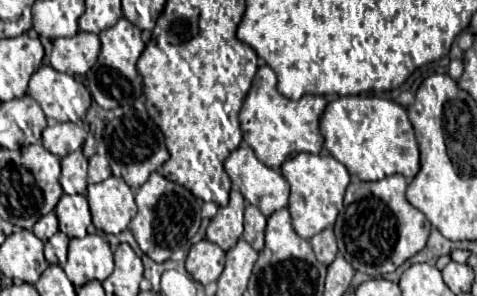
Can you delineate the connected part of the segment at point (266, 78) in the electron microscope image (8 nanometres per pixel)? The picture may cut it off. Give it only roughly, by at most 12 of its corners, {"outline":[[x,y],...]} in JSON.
{"outline":[[262,65],[240,111],[244,141],[276,171],[320,153],[328,101],[276,89]]}

